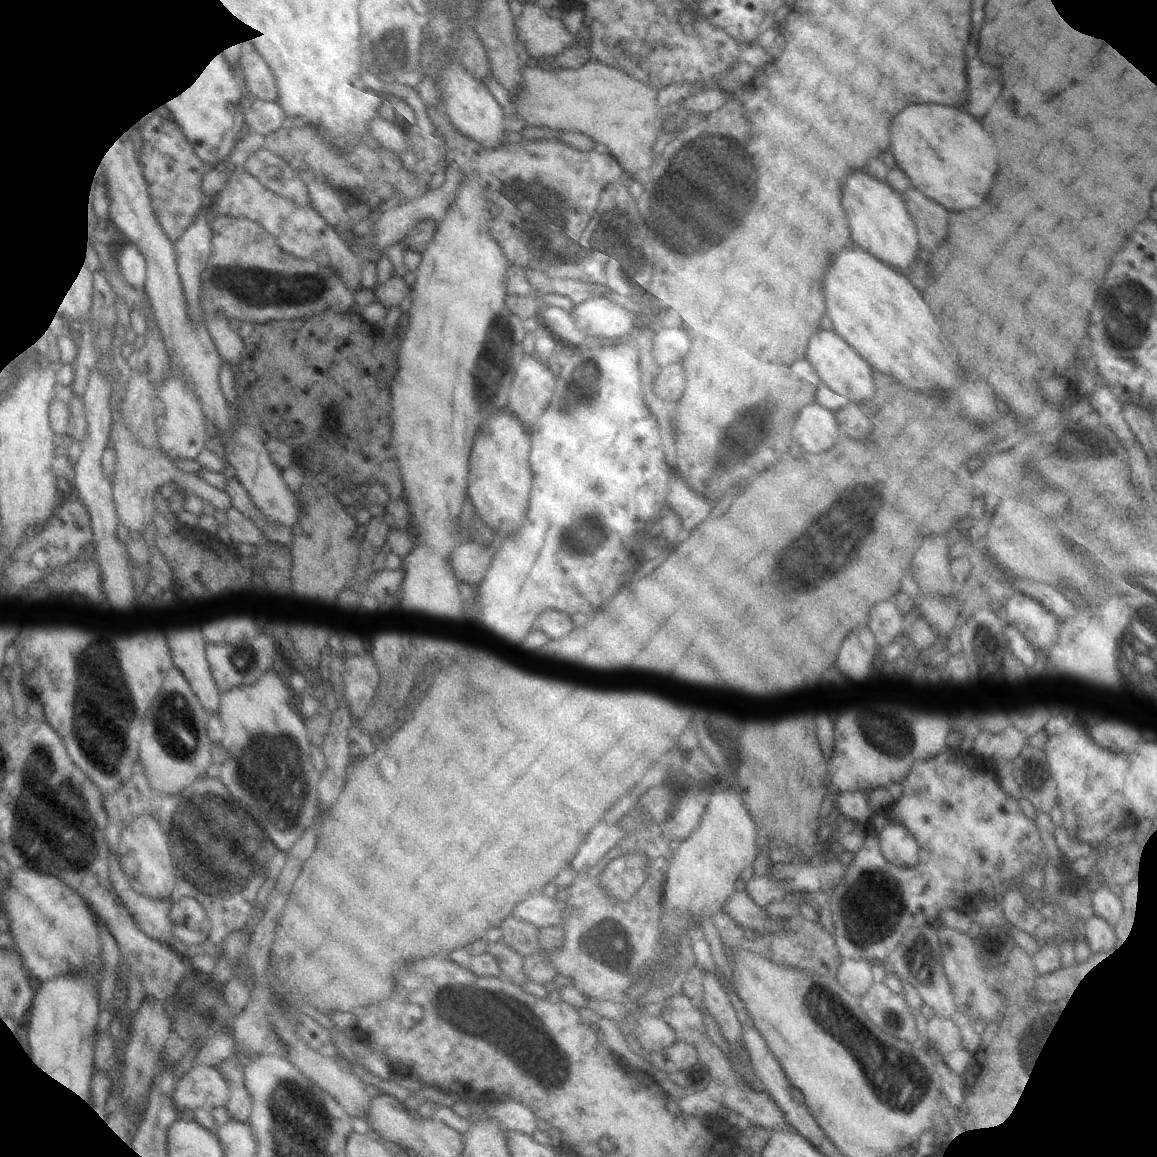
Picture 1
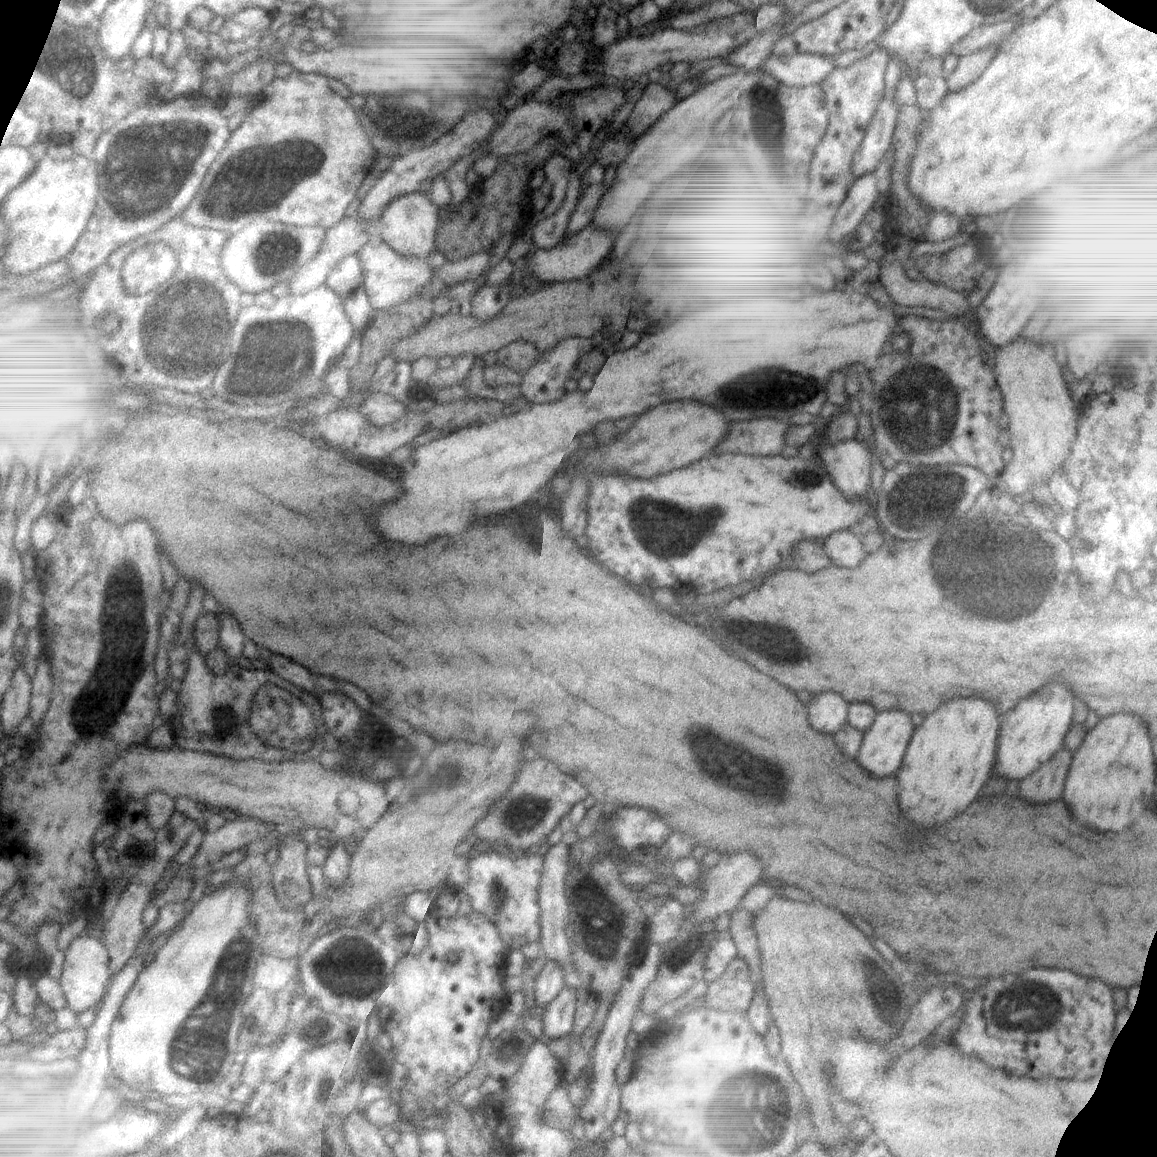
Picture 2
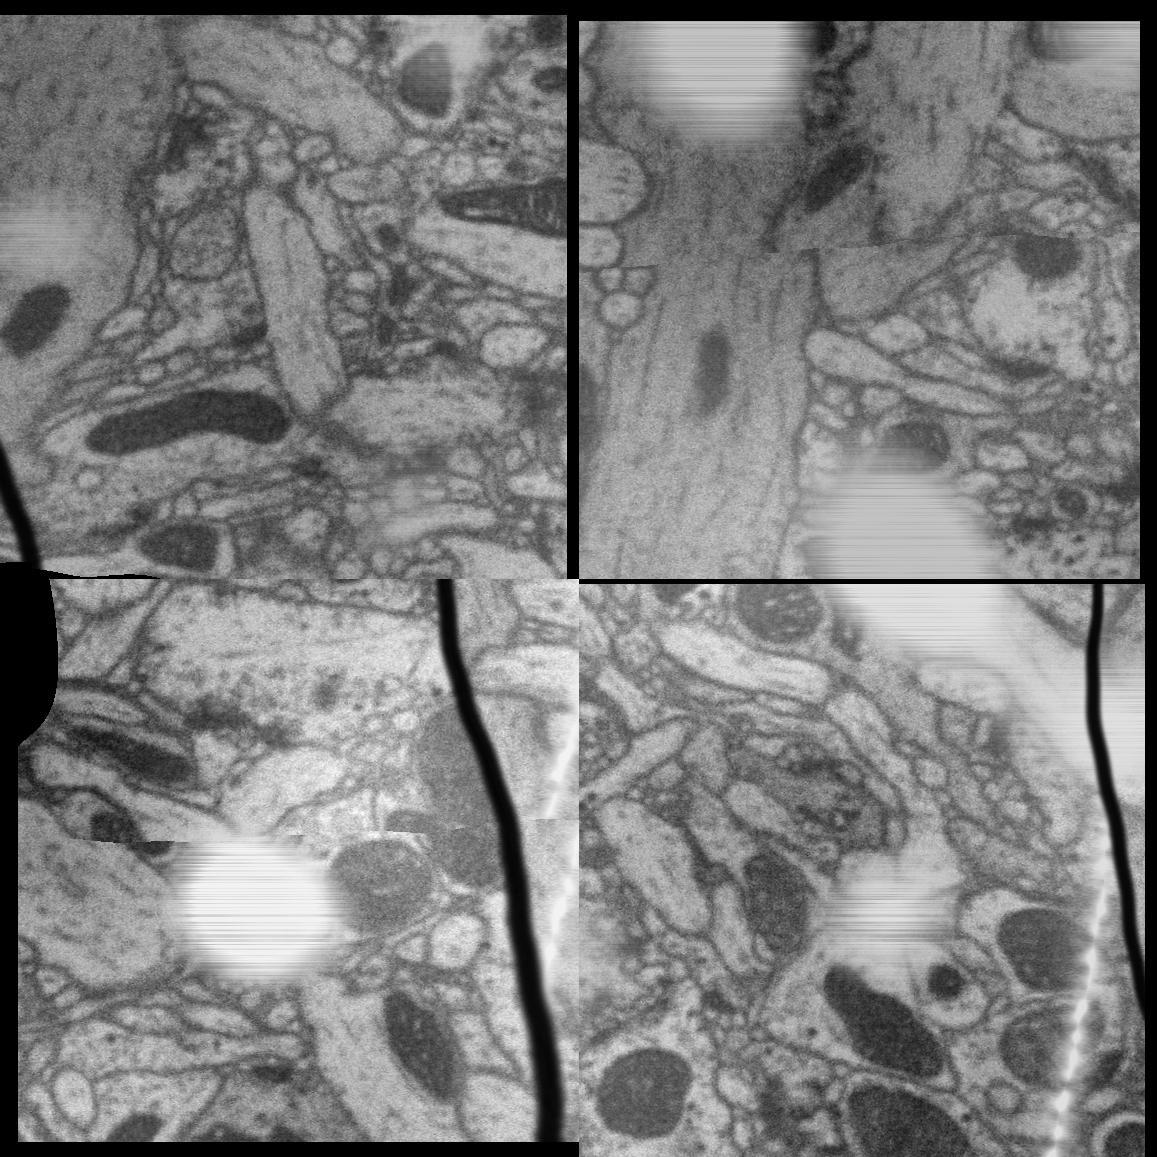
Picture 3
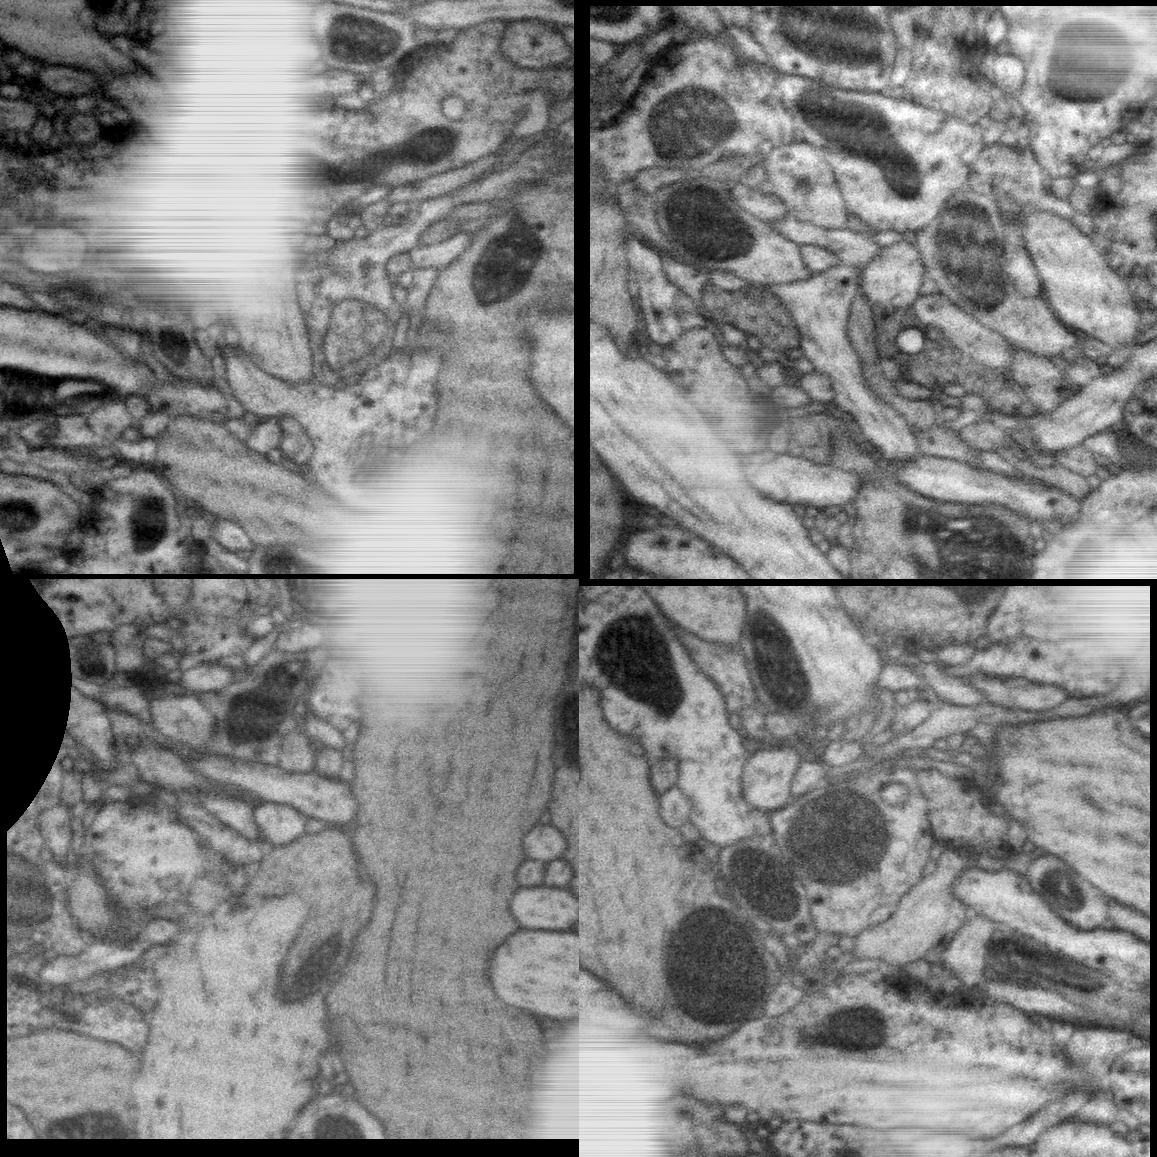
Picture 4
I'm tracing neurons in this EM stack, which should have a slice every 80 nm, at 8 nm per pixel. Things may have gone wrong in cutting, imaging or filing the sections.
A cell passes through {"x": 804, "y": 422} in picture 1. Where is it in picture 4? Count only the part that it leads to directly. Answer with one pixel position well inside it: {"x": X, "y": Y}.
{"x": 544, "y": 843}

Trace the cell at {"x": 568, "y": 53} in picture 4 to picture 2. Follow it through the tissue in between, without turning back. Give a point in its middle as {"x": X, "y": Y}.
{"x": 60, "y": 454}

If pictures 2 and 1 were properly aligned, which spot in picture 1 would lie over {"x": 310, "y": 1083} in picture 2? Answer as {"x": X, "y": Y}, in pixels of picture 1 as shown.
{"x": 970, "y": 984}

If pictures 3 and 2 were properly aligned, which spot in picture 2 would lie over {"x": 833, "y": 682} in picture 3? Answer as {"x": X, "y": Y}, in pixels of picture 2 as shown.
{"x": 598, "y": 248}

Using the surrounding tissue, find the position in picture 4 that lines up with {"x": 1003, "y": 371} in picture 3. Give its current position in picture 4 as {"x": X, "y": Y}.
{"x": 170, "y": 794}

